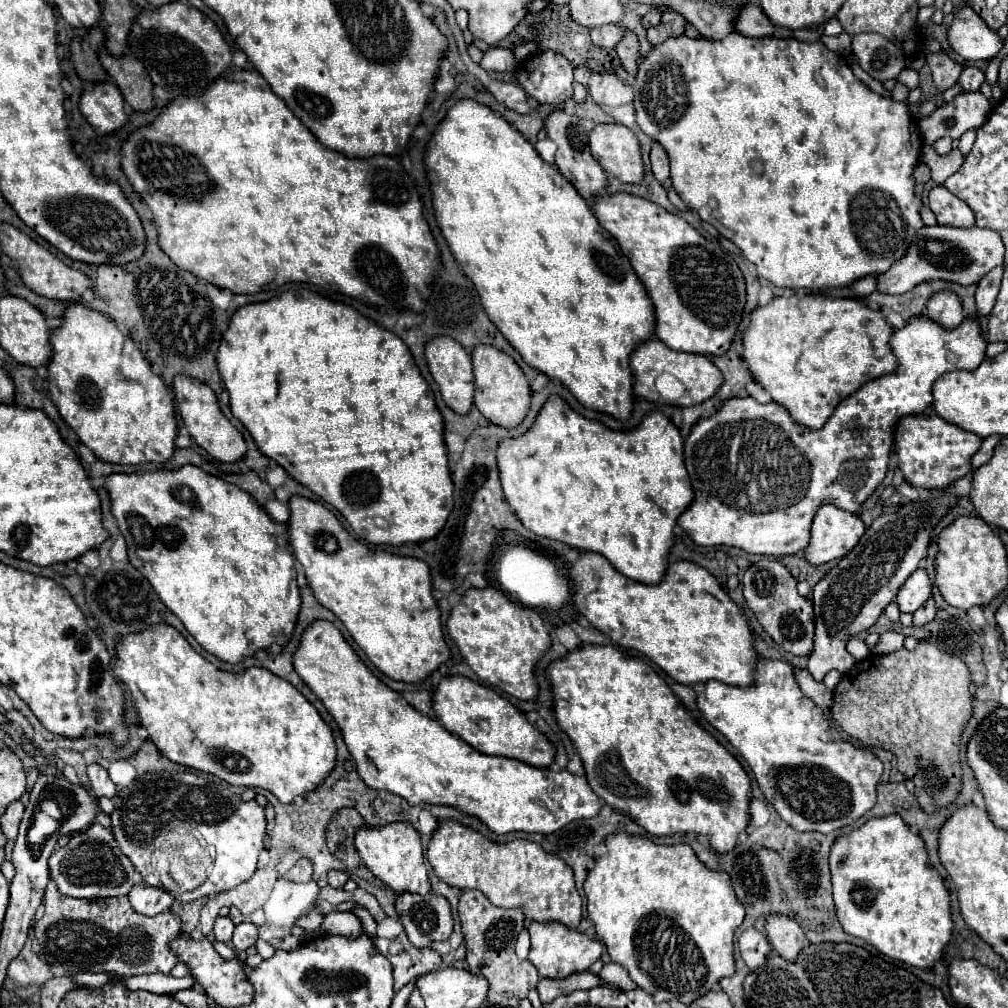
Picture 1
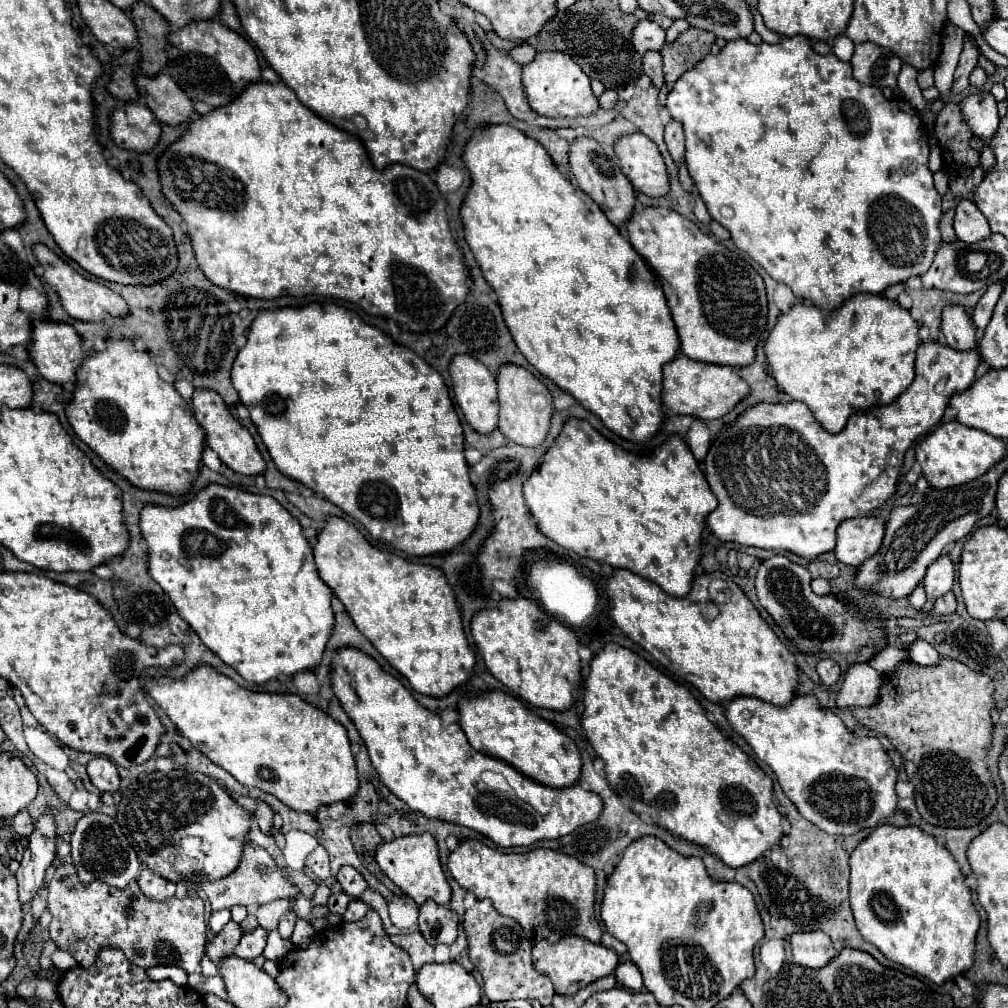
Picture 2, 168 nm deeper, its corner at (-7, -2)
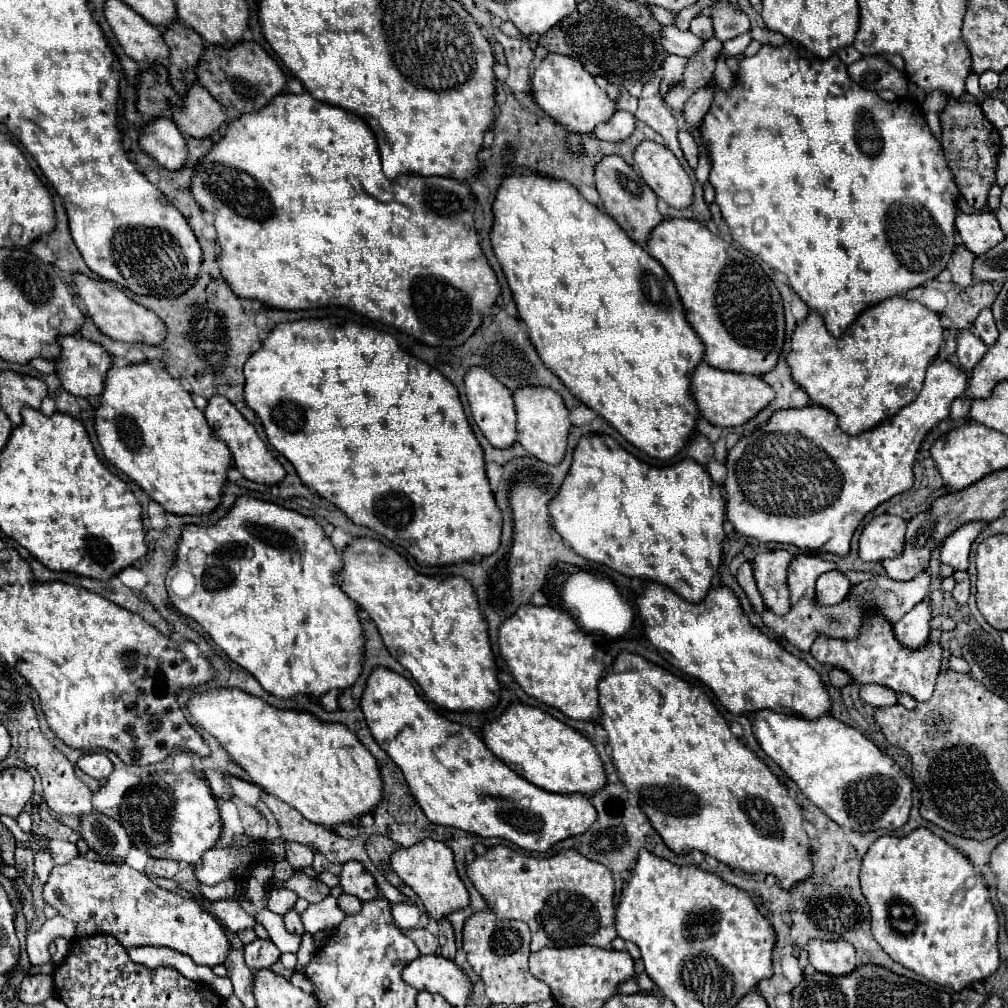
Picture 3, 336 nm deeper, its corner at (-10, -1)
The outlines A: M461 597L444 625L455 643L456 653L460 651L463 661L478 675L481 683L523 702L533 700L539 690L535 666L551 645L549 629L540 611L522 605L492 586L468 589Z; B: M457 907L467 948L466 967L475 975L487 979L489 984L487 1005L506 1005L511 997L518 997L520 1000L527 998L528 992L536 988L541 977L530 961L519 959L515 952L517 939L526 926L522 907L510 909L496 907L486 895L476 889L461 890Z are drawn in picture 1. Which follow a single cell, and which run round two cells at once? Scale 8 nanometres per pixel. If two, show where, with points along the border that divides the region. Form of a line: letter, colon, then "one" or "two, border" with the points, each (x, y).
A: one
B: one

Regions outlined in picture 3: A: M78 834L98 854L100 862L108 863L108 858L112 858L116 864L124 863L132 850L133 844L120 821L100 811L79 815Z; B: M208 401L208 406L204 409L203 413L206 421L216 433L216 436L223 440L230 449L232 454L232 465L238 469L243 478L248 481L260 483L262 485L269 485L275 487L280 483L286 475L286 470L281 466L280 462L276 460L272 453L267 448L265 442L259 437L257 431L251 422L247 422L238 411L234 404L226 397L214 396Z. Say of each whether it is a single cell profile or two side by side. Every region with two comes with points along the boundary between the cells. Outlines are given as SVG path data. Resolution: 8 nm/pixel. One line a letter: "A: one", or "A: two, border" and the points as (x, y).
A: one
B: one

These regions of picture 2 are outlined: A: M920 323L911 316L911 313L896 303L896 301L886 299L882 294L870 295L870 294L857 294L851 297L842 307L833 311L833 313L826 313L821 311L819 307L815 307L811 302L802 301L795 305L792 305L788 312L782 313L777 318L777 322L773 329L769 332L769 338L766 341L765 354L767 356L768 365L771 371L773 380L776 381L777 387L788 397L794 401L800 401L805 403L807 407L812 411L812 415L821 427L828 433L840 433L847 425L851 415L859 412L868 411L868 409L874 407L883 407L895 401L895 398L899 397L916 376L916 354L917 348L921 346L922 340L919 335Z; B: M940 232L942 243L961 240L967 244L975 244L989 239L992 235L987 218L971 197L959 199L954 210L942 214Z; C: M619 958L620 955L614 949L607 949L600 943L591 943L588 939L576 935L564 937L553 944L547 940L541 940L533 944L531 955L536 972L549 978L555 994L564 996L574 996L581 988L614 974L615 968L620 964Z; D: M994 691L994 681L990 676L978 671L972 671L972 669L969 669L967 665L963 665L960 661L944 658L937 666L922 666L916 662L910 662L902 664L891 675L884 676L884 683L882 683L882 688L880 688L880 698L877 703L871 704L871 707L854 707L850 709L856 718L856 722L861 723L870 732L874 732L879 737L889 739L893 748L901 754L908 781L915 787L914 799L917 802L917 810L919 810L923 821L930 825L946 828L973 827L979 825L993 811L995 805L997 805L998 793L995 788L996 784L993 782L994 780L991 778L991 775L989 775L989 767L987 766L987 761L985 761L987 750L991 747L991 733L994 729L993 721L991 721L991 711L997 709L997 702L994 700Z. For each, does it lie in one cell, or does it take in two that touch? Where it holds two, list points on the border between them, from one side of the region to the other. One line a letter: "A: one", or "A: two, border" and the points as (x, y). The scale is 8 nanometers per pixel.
A: one
B: two, border (954, 210), (952, 225), (958, 239)
C: one
D: one

